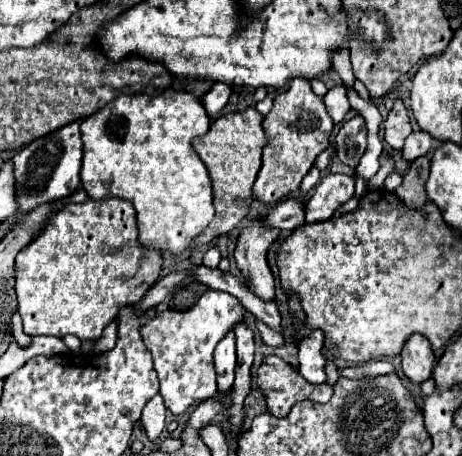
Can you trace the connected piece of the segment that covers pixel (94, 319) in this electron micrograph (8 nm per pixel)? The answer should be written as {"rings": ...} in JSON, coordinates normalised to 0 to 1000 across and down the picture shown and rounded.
{"rings":[[[234,432],[216,441],[190,436],[186,445],[139,450],[95,498],[95,507],[56,537],[35,564],[35,638],[39,686],[61,735],[165,735],[169,743],[221,739],[229,713],[251,695],[264,669],[299,664],[320,634],[342,616],[351,590],[351,559],[325,546],[307,546],[294,529],[299,498],[290,480],[290,454],[260,432]]]}

